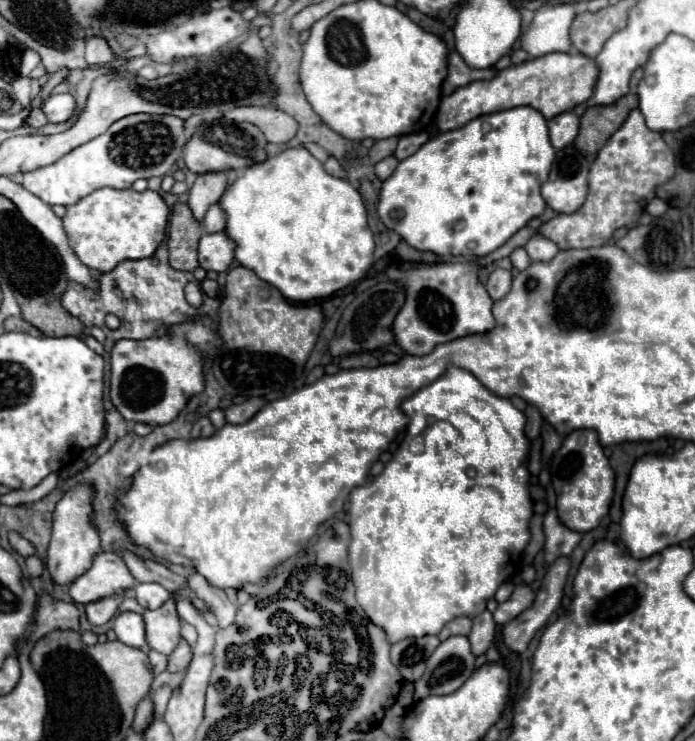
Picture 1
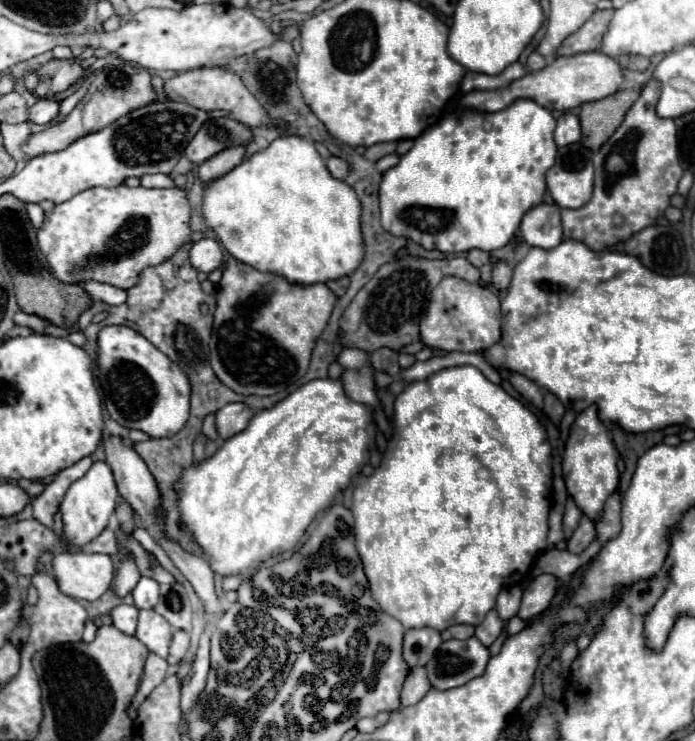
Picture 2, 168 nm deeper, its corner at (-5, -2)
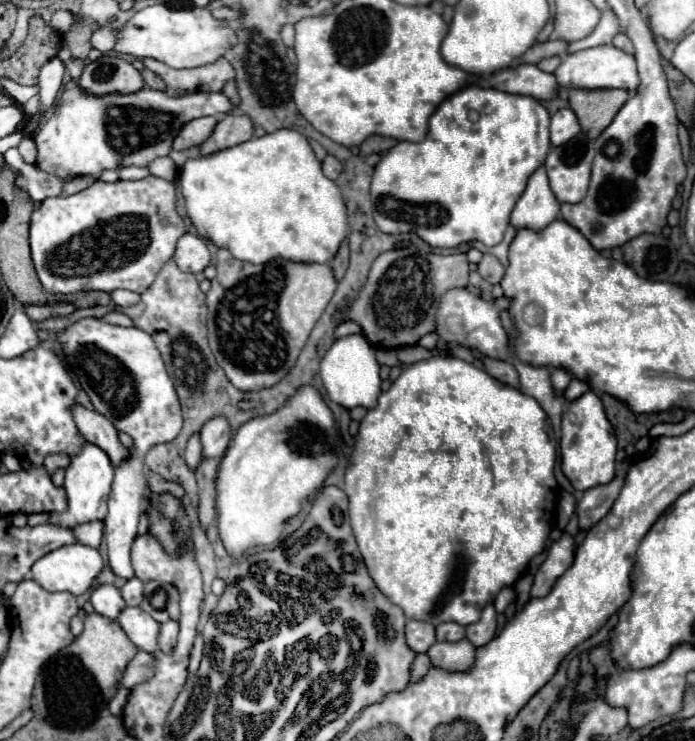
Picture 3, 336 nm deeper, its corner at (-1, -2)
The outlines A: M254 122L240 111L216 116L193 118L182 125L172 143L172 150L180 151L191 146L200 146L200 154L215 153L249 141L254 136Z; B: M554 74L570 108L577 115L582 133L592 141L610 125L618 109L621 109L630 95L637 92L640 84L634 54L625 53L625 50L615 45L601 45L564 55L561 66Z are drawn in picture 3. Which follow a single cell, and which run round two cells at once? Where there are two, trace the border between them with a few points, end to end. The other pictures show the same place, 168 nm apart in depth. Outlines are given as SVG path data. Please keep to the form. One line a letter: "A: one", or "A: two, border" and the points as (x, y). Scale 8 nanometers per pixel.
A: two, border (219, 117), (209, 136), (200, 146)
B: two, border (565, 93), (571, 86), (574, 86), (580, 88), (624, 88), (631, 94)

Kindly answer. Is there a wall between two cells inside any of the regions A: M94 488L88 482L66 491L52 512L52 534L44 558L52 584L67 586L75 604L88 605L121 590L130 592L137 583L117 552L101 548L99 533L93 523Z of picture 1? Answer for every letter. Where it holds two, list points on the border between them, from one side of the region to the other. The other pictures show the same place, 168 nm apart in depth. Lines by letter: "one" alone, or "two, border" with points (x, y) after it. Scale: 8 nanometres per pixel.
A: two, border (102, 549), (93, 557), (91, 564), (68, 586)

